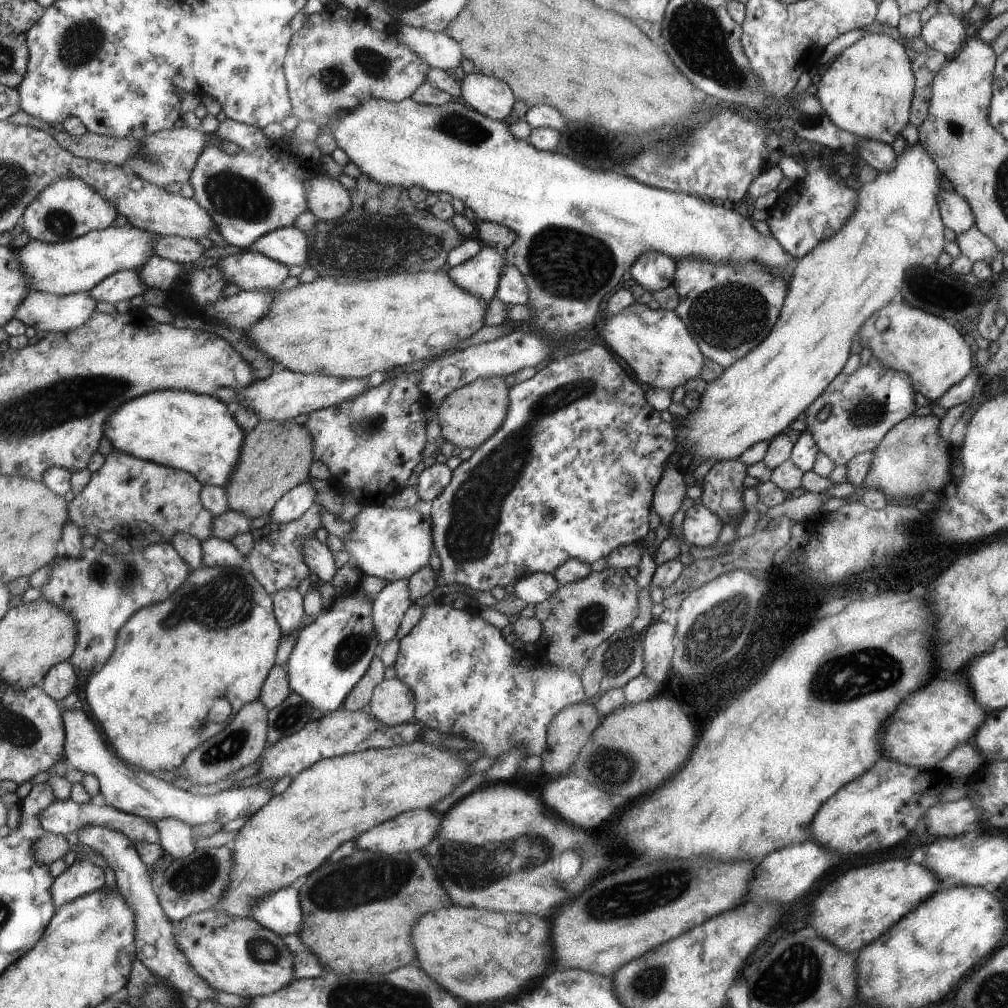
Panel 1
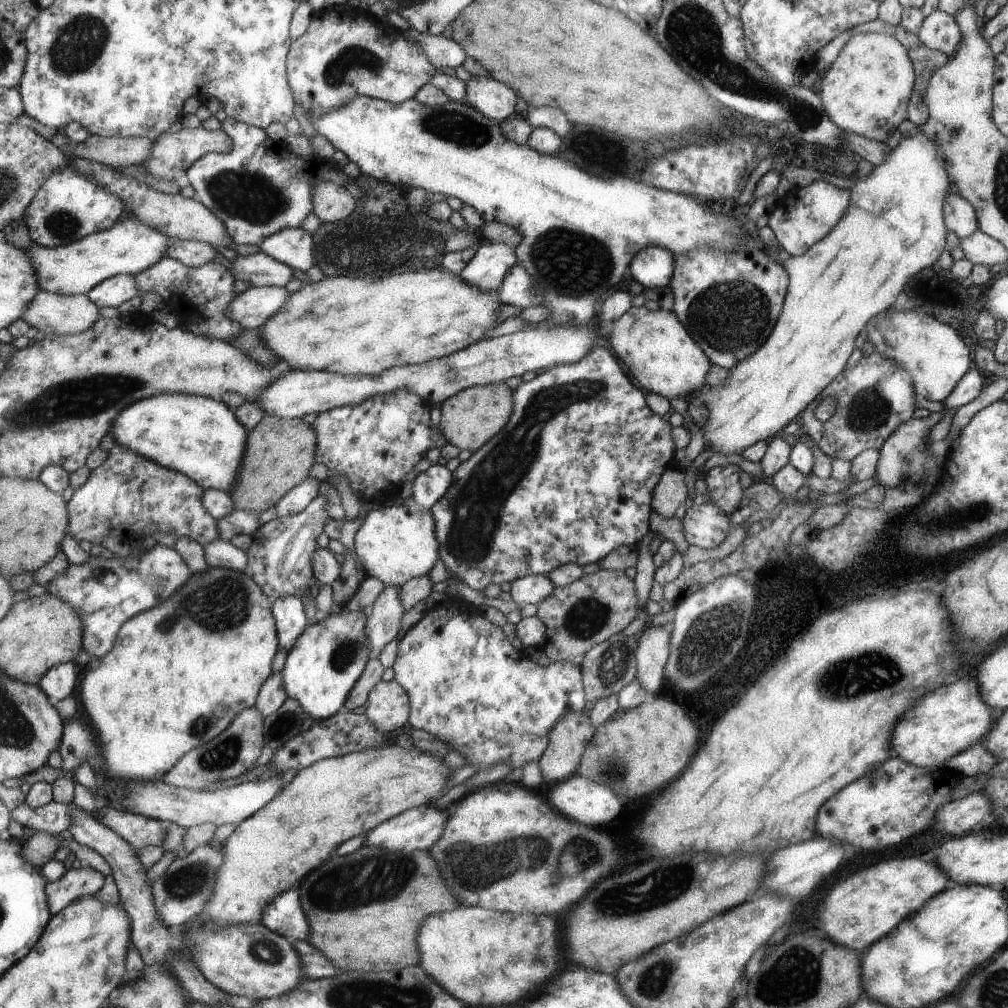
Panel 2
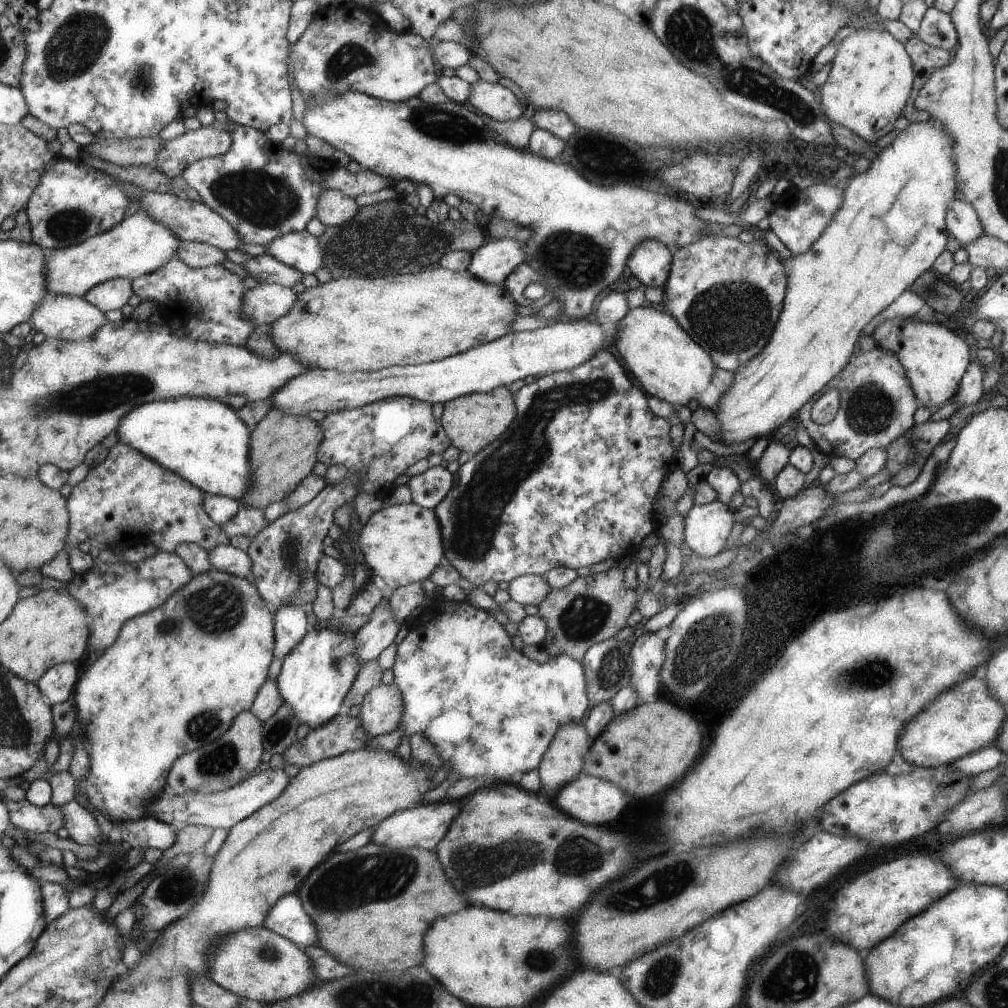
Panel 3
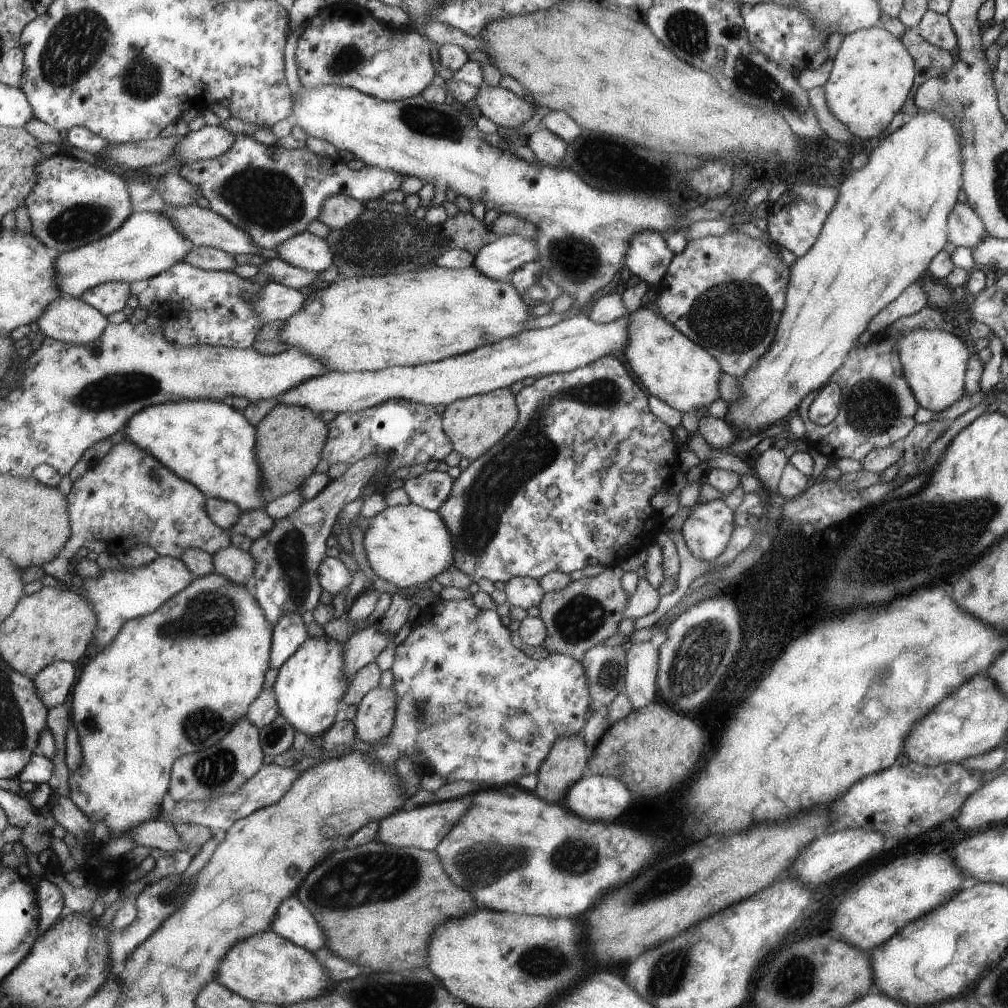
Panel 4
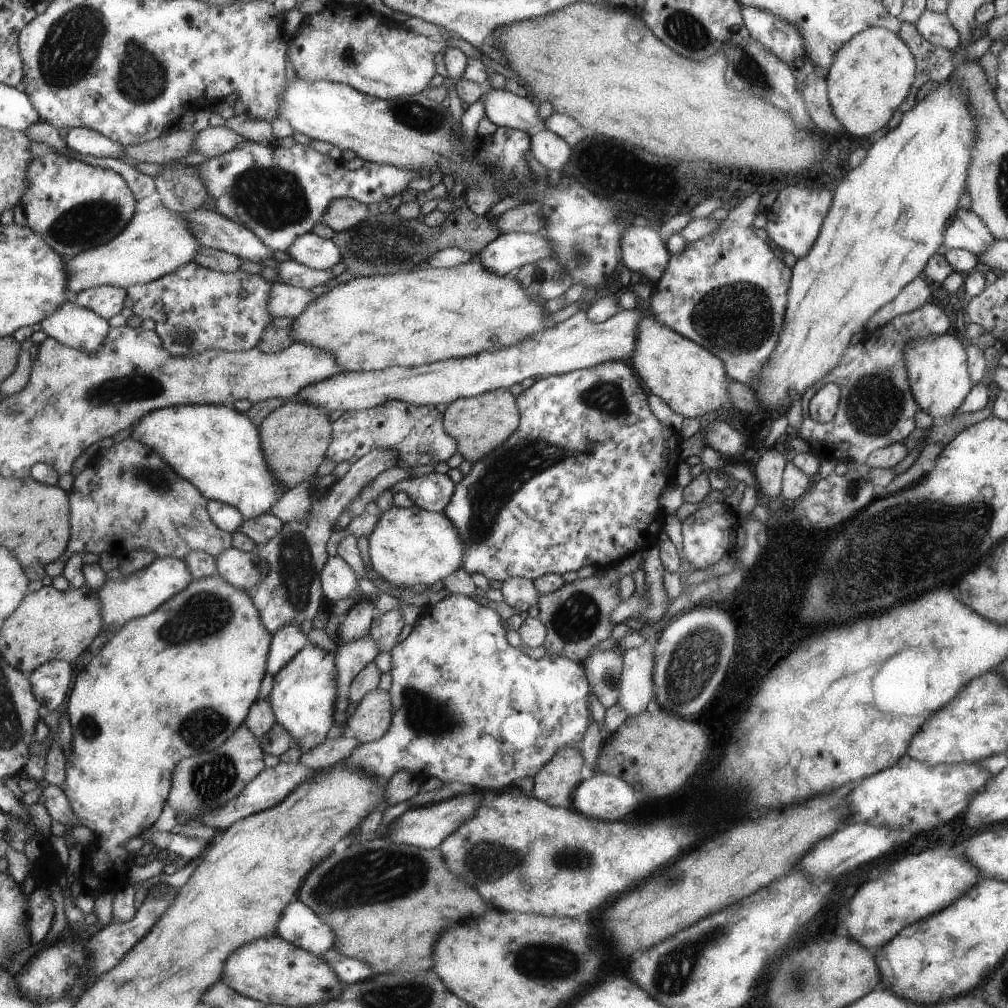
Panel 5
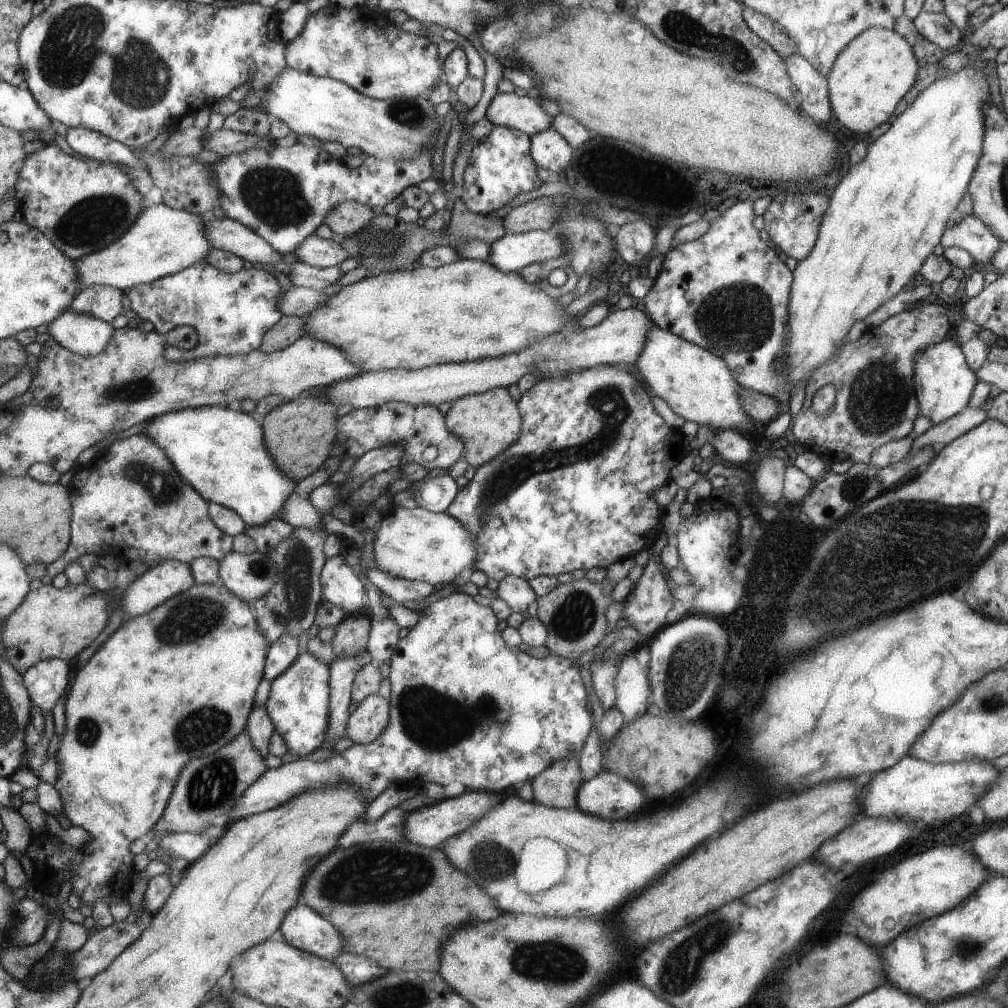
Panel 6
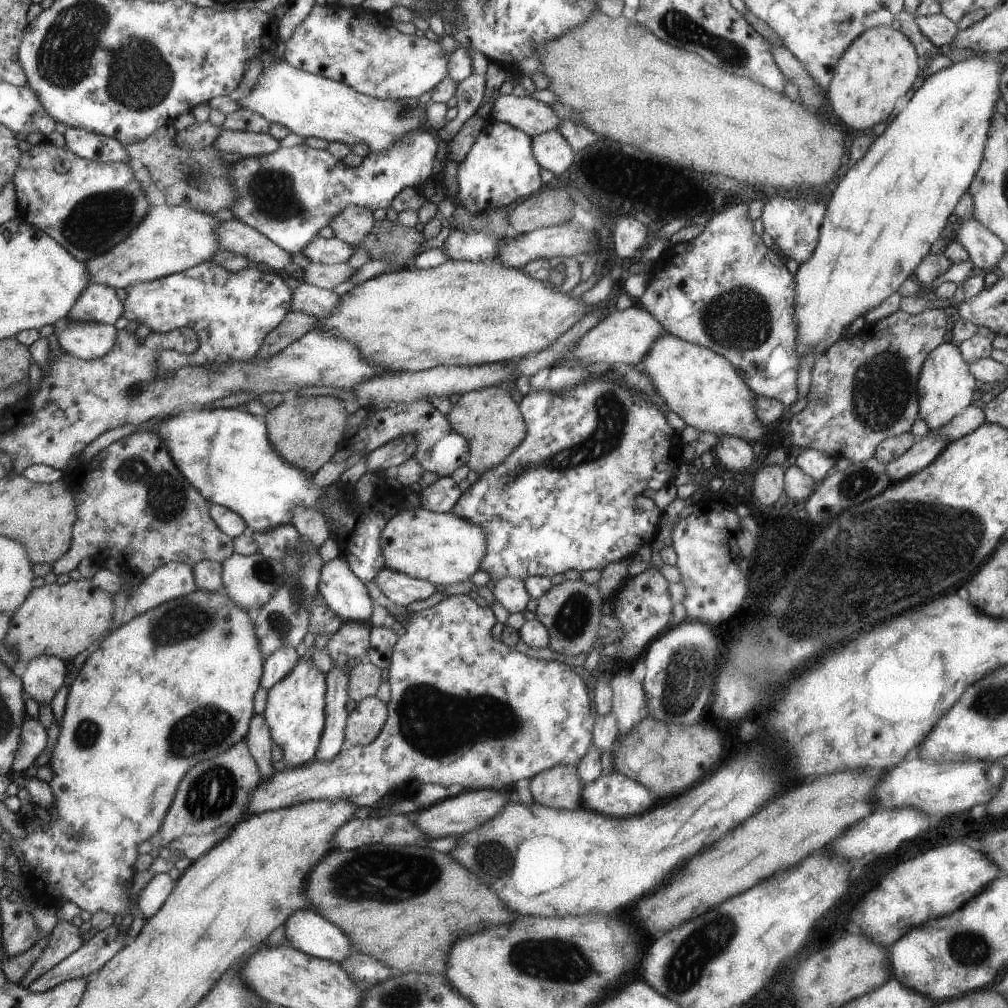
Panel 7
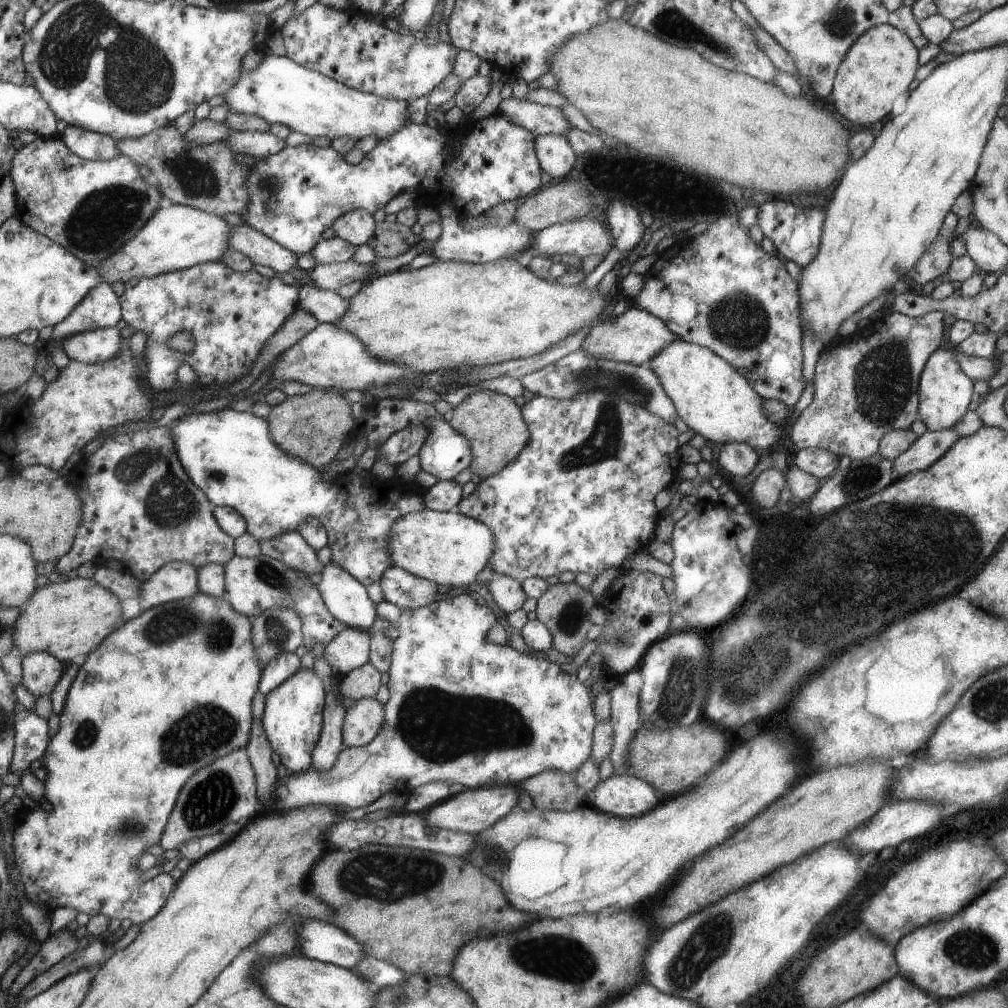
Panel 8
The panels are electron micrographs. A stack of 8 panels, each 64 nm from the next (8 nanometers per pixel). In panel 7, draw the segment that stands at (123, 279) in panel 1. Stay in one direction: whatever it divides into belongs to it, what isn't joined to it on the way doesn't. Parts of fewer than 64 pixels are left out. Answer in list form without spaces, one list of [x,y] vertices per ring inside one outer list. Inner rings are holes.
[[[92,283],[81,294],[66,322],[114,325],[123,316],[124,303],[117,298],[117,290],[105,284]]]

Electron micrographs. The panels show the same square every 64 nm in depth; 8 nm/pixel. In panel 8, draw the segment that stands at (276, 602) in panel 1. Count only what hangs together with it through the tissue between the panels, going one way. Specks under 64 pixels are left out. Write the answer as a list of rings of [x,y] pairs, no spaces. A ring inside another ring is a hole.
[[[294,653],[280,654],[273,658],[260,674],[259,690],[263,695],[267,695],[275,686],[279,686],[291,678],[300,668],[300,659]]]

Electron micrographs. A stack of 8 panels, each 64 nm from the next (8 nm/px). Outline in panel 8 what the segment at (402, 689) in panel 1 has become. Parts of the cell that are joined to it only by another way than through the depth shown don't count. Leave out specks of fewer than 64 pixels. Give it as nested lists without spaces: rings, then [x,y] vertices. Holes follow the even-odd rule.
[[[364,697],[344,710],[341,740],[346,747],[368,745],[384,725],[384,708],[373,698]]]

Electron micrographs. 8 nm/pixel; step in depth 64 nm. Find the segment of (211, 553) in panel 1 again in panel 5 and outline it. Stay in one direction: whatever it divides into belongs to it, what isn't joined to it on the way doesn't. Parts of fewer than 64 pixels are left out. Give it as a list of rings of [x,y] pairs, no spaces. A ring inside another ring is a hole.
[[[231,546],[215,558],[216,573],[231,586],[251,594],[263,581],[268,564],[254,552],[244,553]]]

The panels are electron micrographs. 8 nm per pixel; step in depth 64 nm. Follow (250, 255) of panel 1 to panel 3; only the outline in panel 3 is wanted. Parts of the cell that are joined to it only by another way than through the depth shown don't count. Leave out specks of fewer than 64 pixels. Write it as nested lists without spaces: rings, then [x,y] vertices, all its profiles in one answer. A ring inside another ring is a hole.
[[[268,253],[249,258],[245,263],[240,264],[246,270],[246,274],[253,276],[263,283],[273,283],[284,287],[289,287],[300,280],[302,273],[294,268],[279,262]]]

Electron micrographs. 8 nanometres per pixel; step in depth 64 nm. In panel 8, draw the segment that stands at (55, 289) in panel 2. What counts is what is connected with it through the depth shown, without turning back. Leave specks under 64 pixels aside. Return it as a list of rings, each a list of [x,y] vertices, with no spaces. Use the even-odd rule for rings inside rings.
[[[172,203],[167,208],[157,207],[136,237],[131,238],[115,255],[99,262],[96,268],[112,285],[115,282],[124,284],[131,278],[152,278],[200,263],[220,261],[228,250],[231,232],[232,226],[220,216]]]

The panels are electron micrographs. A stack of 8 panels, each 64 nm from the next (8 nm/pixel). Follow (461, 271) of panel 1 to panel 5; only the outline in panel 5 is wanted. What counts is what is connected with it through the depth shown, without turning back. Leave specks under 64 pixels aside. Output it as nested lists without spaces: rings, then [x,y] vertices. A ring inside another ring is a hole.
[[[542,232],[501,233],[477,254],[480,265],[494,275],[509,275],[524,264],[549,258],[552,248]]]

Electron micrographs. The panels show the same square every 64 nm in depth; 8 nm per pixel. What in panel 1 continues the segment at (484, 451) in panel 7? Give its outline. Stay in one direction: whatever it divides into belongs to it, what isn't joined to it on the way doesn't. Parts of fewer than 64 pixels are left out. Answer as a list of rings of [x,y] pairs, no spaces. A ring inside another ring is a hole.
[[[501,377],[478,378],[442,398],[436,413],[440,426],[440,441],[451,442],[459,448],[476,449],[501,426],[508,410],[509,386]]]

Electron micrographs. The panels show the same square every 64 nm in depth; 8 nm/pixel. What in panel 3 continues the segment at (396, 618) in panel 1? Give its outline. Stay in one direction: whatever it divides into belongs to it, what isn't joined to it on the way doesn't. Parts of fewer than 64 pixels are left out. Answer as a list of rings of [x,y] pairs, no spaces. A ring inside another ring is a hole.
[[[381,598],[368,614],[369,620],[356,631],[354,654],[360,664],[377,659],[379,652],[387,648],[393,642],[395,634],[399,632],[400,624],[393,618],[391,612],[388,599]]]

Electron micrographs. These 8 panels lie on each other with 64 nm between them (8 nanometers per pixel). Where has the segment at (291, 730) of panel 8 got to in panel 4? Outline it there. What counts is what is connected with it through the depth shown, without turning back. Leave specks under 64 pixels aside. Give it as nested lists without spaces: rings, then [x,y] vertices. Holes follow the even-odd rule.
[[[326,634],[317,638],[308,636],[278,668],[276,679],[271,686],[274,690],[278,713],[290,727],[307,735],[308,740],[331,728],[333,717],[337,714],[337,704],[348,688],[349,679],[344,674],[344,663],[342,662],[343,651],[344,644],[331,639]]]

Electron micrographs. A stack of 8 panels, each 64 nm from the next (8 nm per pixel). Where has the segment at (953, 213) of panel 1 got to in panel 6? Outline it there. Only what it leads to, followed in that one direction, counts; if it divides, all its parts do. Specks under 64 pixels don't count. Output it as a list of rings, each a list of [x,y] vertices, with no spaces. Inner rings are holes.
[[[975,215],[965,216],[955,221],[941,237],[941,246],[957,247],[966,250],[973,264],[991,262],[991,256],[999,248],[999,239]]]

